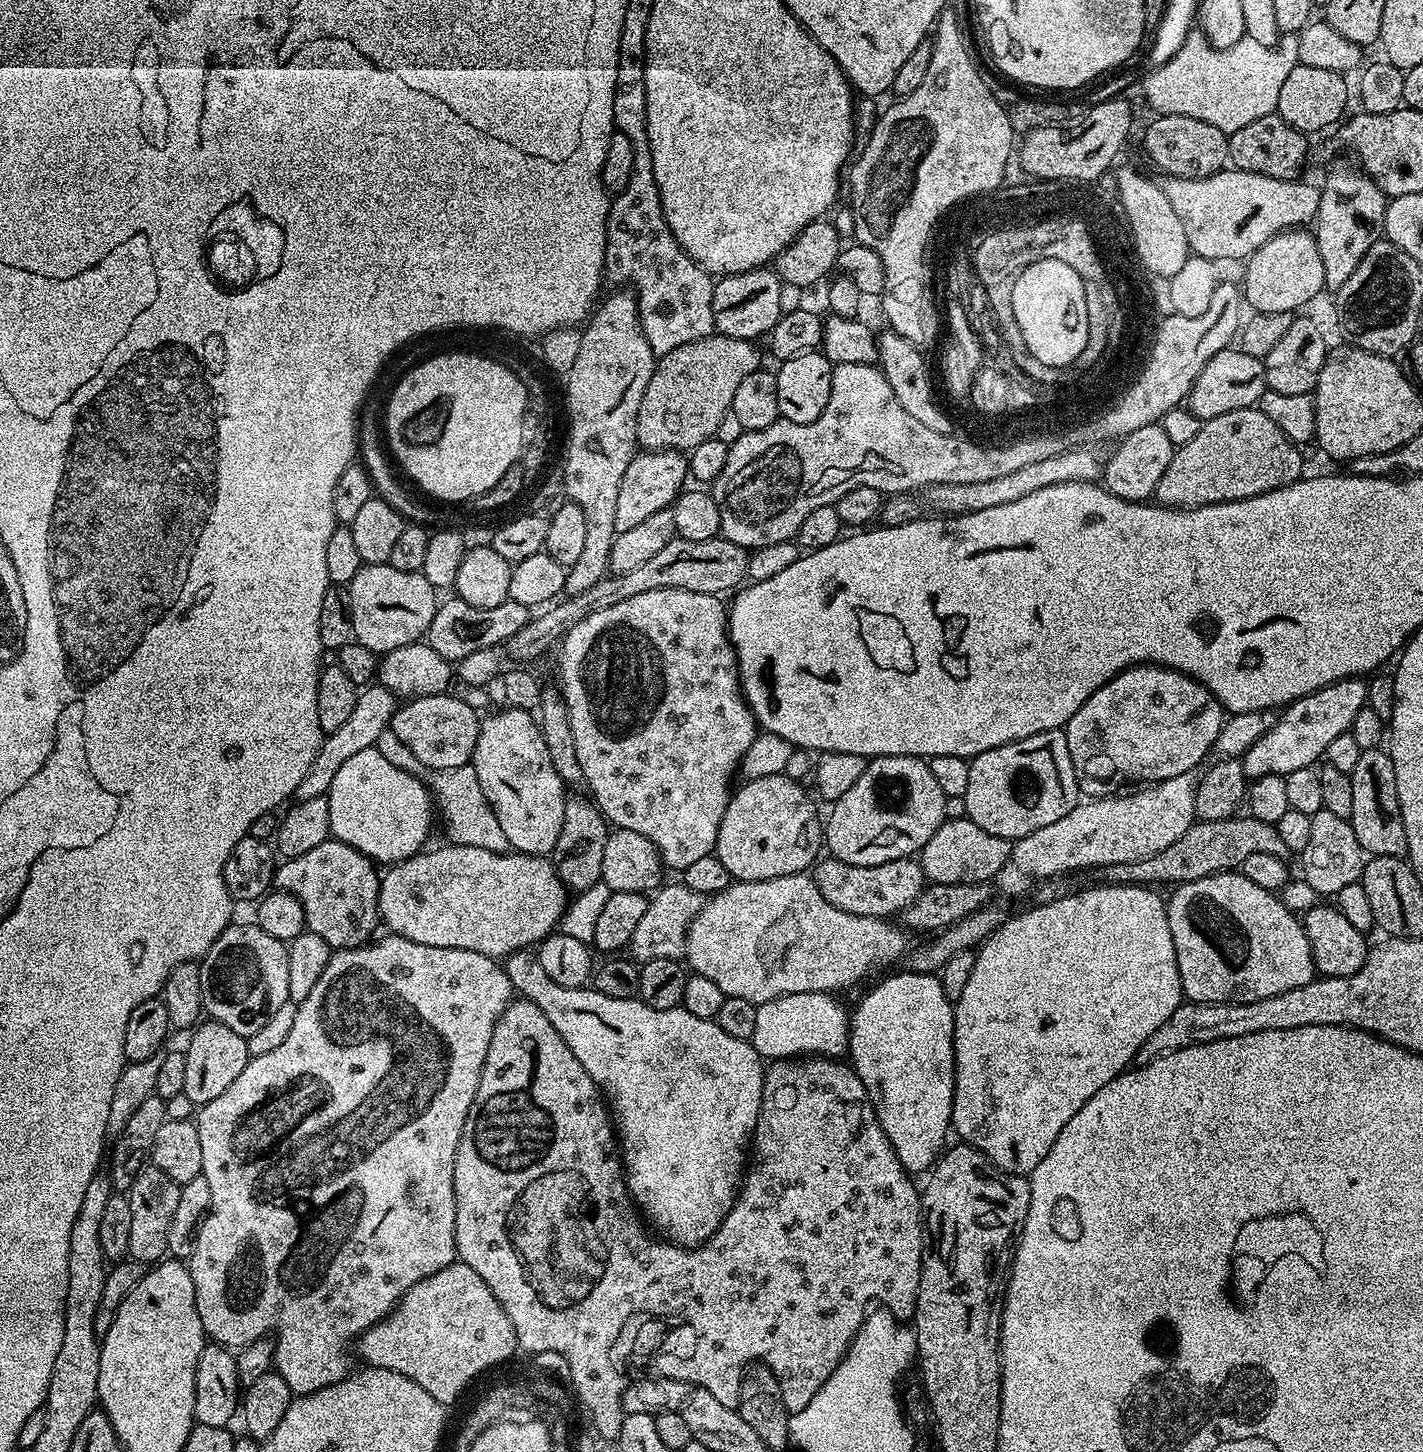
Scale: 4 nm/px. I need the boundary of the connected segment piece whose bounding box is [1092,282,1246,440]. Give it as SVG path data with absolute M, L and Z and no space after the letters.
M1220 282L1214 290L1214 298L1210 298L1210 306L1206 306L1202 314L1197 317L1168 314L1164 321L1161 319L1156 326L1155 351L1143 379L1104 420L1093 424L1095 433L1111 435L1115 440L1123 438L1134 430L1142 430L1142 426L1163 421L1171 408L1183 405L1202 366L1237 339L1242 327L1240 311L1245 308L1241 285Z

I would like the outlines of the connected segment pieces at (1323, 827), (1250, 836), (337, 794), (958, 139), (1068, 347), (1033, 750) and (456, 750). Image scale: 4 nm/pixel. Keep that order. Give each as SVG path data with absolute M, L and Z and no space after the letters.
M1320 808L1310 816L1310 839L1306 850L1299 852L1298 860L1301 872L1299 875L1315 890L1317 897L1335 898L1338 890L1361 883L1366 854L1354 834L1351 820L1338 818L1338 814L1331 810Z
M1237 814L1221 820L1201 820L1178 838L1178 842L1166 846L1154 858L1142 858L1142 862L1111 864L1102 869L1103 879L1109 884L1134 884L1137 886L1175 886L1188 880L1206 878L1210 874L1231 872L1239 869L1250 858L1250 854L1274 854L1287 857L1289 850L1282 842L1276 825L1262 822L1250 814Z
M373 746L346 758L338 774L334 774L334 782L330 782L326 795L330 806L331 835L346 842L346 846L354 846L354 850L366 854L377 865L399 864L425 847L424 839L428 836L432 816L434 820L434 800L429 787L419 775L399 769L385 759L379 747Z
M945 10L940 13L940 17L936 19L934 25L934 37L931 41L932 53L930 54L930 67L926 70L926 79L918 86L918 90L914 90L914 94L906 94L899 97L888 109L879 113L878 119L872 125L872 133L868 136L868 141L864 144L864 149L855 157L854 163L851 165L850 171L846 176L846 188L852 191L852 201L850 207L854 214L854 230L852 236L855 243L866 246L870 250L874 250L874 254L878 254L878 258L882 258L882 270L886 270L886 284L882 295L879 297L878 303L884 307L884 316L888 319L887 327L893 332L902 334L902 338L906 338L913 346L921 350L928 350L928 347L936 340L936 335L942 332L942 312L936 309L936 300L932 297L932 278L934 279L933 269L930 267L929 261L925 260L923 251L926 250L925 239L928 237L929 225L932 221L947 212L948 209L955 209L959 200L964 200L967 196L976 196L979 192L989 194L997 191L1005 183L1004 171L1008 168L1008 159L1013 159L1014 144L1012 148L1012 139L1014 133L1010 126L1010 118L1008 117L1008 108L1000 105L1000 100L994 93L988 89L986 81L980 77L980 72L976 69L976 64L972 61L972 52L968 49L968 44L964 41L964 28L960 25L958 17L952 13L952 10Z
M1034 261L1017 273L1017 280L1013 286L1014 317L1025 340L1026 350L1039 363L1045 363L1050 367L1067 368L1068 365L1074 364L1078 354L1082 354L1088 337L1087 297L1088 294L1083 292L1082 279L1062 261Z
M1055 728L971 757L970 780L966 782L966 794L963 798L968 811L967 819L982 826L986 834L998 834L998 838L1015 842L1026 834L1034 834L1034 830L1042 830L1042 826L1050 826L1050 822L1058 822L1058 818L1070 814L1081 796L1074 774L1074 762L1070 758L1068 739L1061 729Z
M459 695L418 696L401 703L390 725L395 742L402 742L425 769L446 771L472 763L481 717Z

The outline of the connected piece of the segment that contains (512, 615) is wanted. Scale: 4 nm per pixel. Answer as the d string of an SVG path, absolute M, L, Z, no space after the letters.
M451 598L439 605L426 633L426 643L442 658L453 662L465 660L474 650L479 648L495 648L503 645L511 636L518 634L522 626L530 618L530 609L522 606L522 602L507 600L502 606L489 606L482 610L478 606L470 606L470 602L462 602L459 598Z

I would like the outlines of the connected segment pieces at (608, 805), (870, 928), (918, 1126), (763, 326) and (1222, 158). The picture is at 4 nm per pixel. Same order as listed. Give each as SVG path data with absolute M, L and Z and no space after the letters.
M646 590L646 594L634 594L634 598L626 598L626 602L618 602L618 606L610 606L606 610L598 610L594 614L590 614L586 618L582 618L582 622L578 622L574 627L568 629L559 641L560 661L556 664L556 672L560 675L560 684L558 683L558 691L566 702L566 710L570 718L570 730L574 730L574 747L578 749L578 766L582 766L582 774L584 775L583 783L588 784L587 791L590 793L591 799L594 801L600 813L604 815L609 825L625 828L626 830L634 830L634 834L642 834L642 838L650 838L650 842L654 842L654 846L660 854L660 859L664 861L669 869L683 870L686 866L690 866L698 858L706 858L713 855L716 851L716 843L718 842L718 830L722 826L722 814L726 814L726 806L728 801L732 799L734 791L734 783L732 779L737 779L740 763L744 761L746 750L750 750L750 744L754 742L754 738L758 734L758 725L756 716L752 712L752 707L746 703L744 698L744 690L740 687L740 665L736 663L736 647L732 644L732 639L728 636L728 613L726 604L720 596L711 596L710 594L694 594L690 590Z
M802 872L770 878L769 880L741 880L729 884L728 888L722 890L717 896L705 899L702 910L688 928L684 956L686 957L687 967L695 975L710 978L710 982L714 982L718 986L718 990L722 990L725 996L746 998L746 1002L757 1006L770 1002L774 998L782 998L790 994L806 994L807 992L836 994L839 988L848 988L851 984L858 983L867 972L872 972L875 968L882 967L883 964L892 964L900 955L901 959L909 951L909 933L899 923L896 923L897 925L892 923L896 922L878 916L846 914L846 910L838 910L838 906L830 906L830 902L826 902L826 898L822 896L822 890L818 890L815 879L811 875Z
M907 970L886 977L881 984L870 989L856 1009L850 1012L847 1055L852 1056L851 1067L855 1068L862 1086L866 1086L878 1122L909 1174L927 1173L945 1151L944 1139L950 1136L956 1085L955 1017L953 1001L949 1000L946 990L942 990L939 975Z
M768 266L719 277L712 286L716 332L739 340L755 341L756 336L767 337L785 307L783 290L780 277Z
M1182 114L1157 115L1144 132L1144 152L1164 171L1165 177L1206 178L1221 171L1228 162L1228 137L1225 132L1202 122L1202 118L1186 118Z

